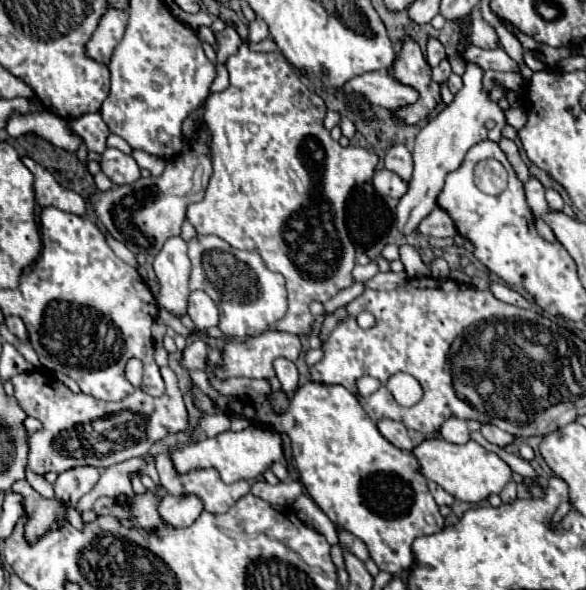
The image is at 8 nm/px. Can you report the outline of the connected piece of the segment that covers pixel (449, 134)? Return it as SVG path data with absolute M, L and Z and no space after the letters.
M469 61L463 65L465 65L463 89L417 135L413 149L413 163L415 163L413 179L409 191L399 199L397 205L397 227L401 233L413 233L417 225L437 207L435 201L439 189L443 189L445 177L461 167L467 151L485 139L499 141L503 127L507 125L503 109L497 105L497 101L489 97L489 91L485 91L483 87L483 69L477 63L469 63Z

